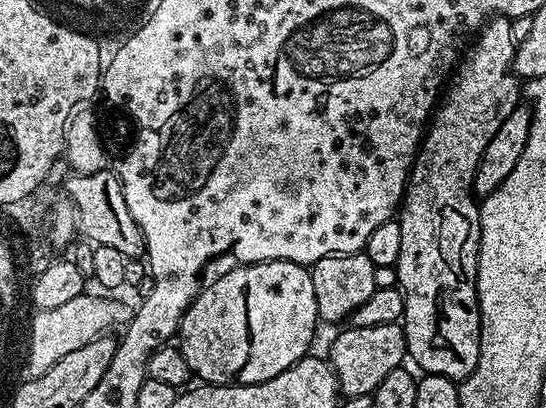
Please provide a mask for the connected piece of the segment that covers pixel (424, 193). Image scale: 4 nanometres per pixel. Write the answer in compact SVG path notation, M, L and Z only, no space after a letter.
M492 18L466 48L441 102L429 120L397 212L401 253L397 253L394 268L397 287L404 299L401 326L407 342L407 355L410 362L412 359L420 367L420 372L444 375L456 381L468 379L474 373L479 356L479 298L475 282L481 225L479 203L473 194L475 170L485 153L485 145L493 141L493 133L501 129L505 117L509 117L509 113L513 113L513 109L521 103L521 80L513 70L517 31L515 35L511 27L514 27L512 20Z

